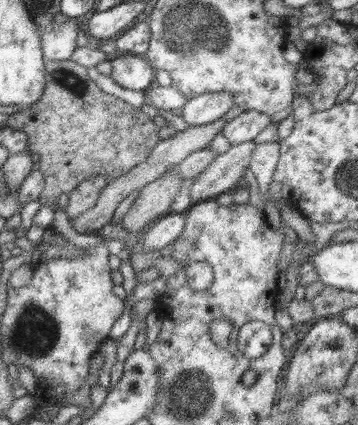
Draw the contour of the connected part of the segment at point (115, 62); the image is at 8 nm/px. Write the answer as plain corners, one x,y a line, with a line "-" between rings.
121,53
110,60
112,71
111,79
124,89
145,91
154,80
154,70
146,60
133,54

